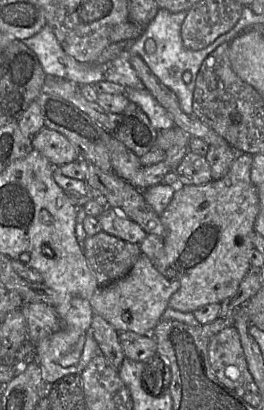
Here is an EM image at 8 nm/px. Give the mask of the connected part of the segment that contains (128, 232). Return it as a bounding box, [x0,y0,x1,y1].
[98,207,147,244]

